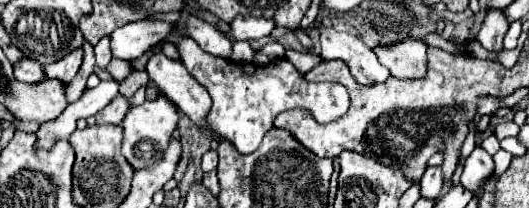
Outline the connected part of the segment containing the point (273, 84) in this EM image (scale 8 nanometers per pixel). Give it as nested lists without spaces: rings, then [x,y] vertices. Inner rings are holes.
[[[177,25],[171,27],[171,39],[173,39],[173,45],[177,47],[177,53],[179,53],[179,59],[181,63],[187,67],[187,71],[203,85],[207,87],[211,99],[213,99],[213,105],[211,105],[211,111],[207,113],[207,123],[209,127],[213,129],[213,133],[217,133],[219,137],[225,137],[229,139],[237,151],[241,153],[253,153],[263,135],[273,127],[273,119],[281,113],[281,111],[289,111],[289,109],[297,109],[297,107],[305,107],[305,109],[311,109],[313,117],[319,121],[319,123],[331,123],[335,119],[339,119],[341,115],[347,113],[349,109],[349,93],[345,91],[343,85],[339,83],[309,83],[305,79],[301,79],[301,73],[287,61],[287,59],[273,59],[271,63],[267,65],[253,65],[253,63],[233,63],[229,59],[219,59],[219,57],[213,57],[209,53],[205,53],[189,35],[181,33]]]

